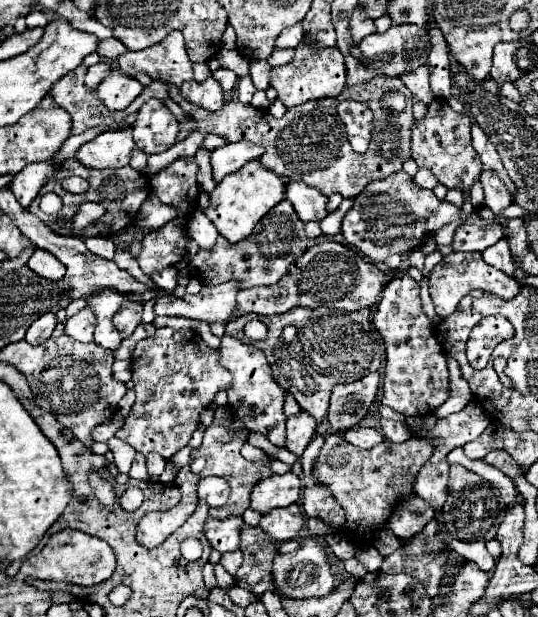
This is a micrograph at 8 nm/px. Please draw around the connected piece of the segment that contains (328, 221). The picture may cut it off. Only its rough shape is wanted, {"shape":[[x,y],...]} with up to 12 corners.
{"shape":[[344,199],[320,221],[322,234],[336,235],[354,199]]}

